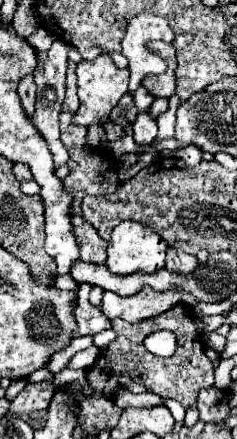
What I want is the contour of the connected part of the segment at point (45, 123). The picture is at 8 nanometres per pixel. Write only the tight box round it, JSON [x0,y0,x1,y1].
[32,38,70,166]

